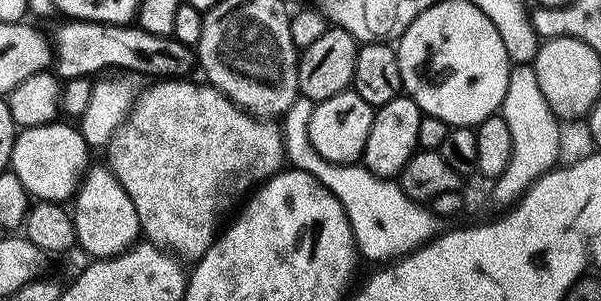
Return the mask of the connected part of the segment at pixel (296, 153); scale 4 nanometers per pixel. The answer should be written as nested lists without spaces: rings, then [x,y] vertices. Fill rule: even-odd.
[[[299,95],[290,106],[290,110],[284,113],[282,117],[284,155],[287,163],[295,171],[310,174],[338,200],[348,219],[350,230],[354,234],[357,253],[363,259],[365,256],[368,260],[380,260],[376,262],[391,262],[400,259],[401,256],[408,256],[415,248],[421,248],[423,244],[427,244],[433,236],[441,231],[441,221],[427,207],[421,206],[417,201],[406,198],[406,194],[402,194],[399,183],[395,179],[376,176],[360,162],[335,164],[326,158],[322,158],[322,154],[318,154],[318,150],[314,150],[314,146],[310,142],[310,134],[308,133],[310,114],[313,107],[313,101]]]

